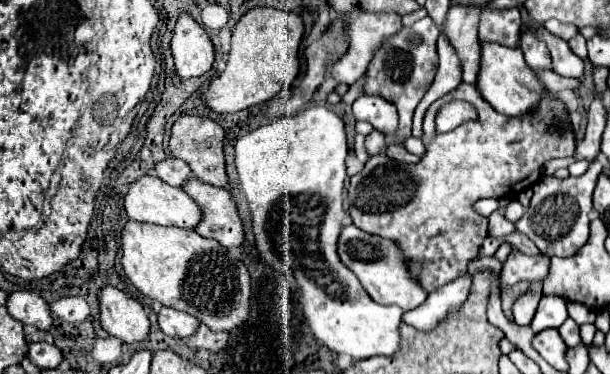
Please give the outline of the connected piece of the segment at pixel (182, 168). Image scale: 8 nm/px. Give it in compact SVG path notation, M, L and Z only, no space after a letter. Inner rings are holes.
M165 158L155 164L155 172L171 186L181 186L189 178L189 166L179 158Z

